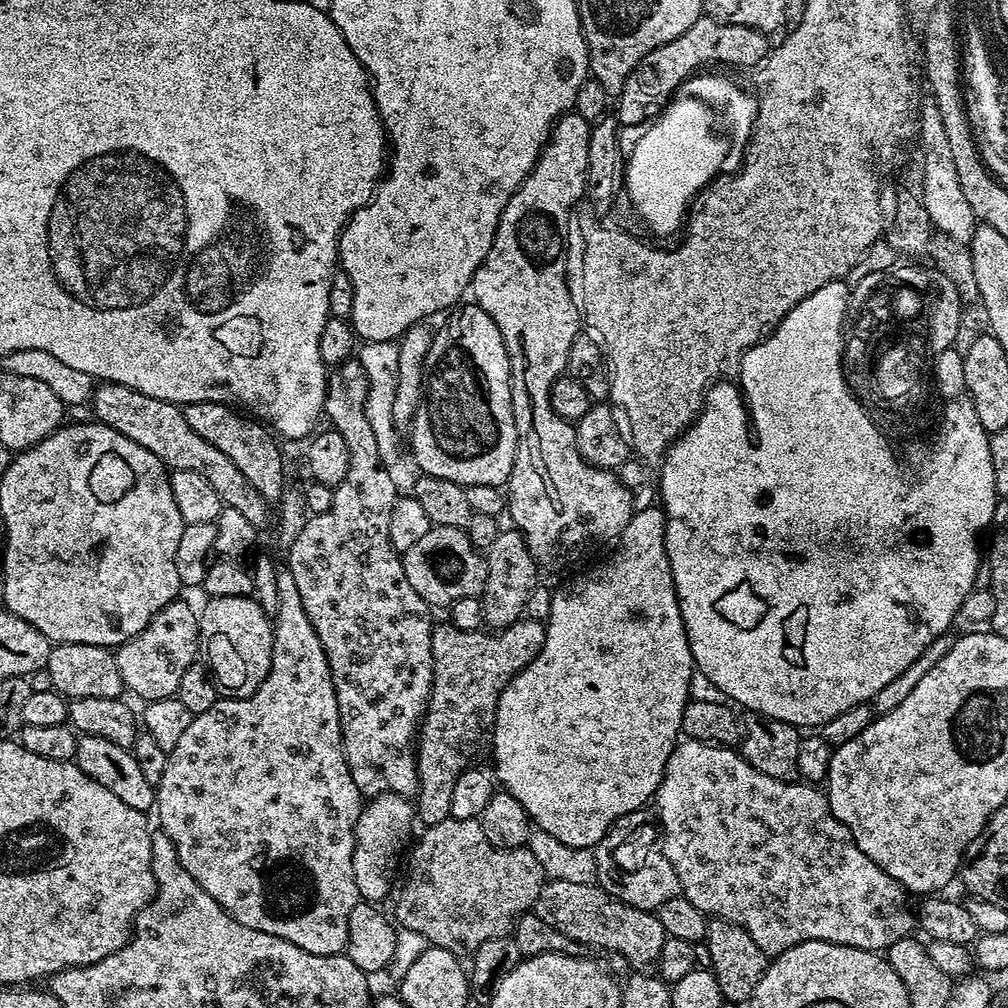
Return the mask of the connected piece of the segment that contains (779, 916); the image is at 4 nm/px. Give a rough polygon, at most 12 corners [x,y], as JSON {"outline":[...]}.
{"outline":[[681,739],[680,890],[769,958],[880,952],[909,893],[807,782]]}

